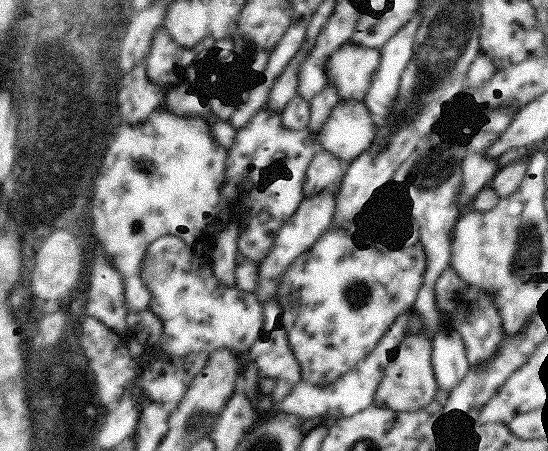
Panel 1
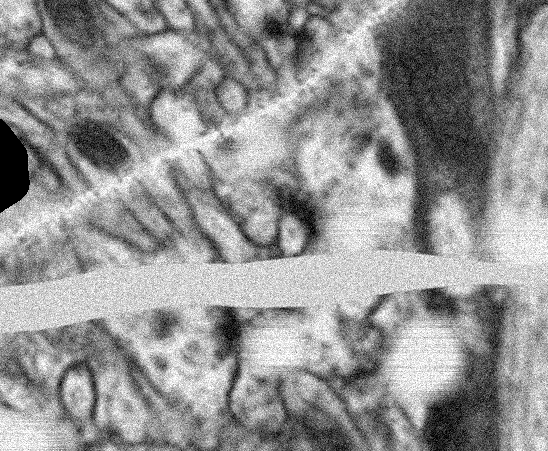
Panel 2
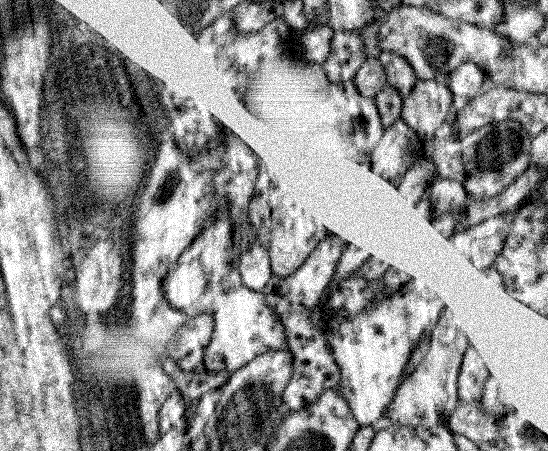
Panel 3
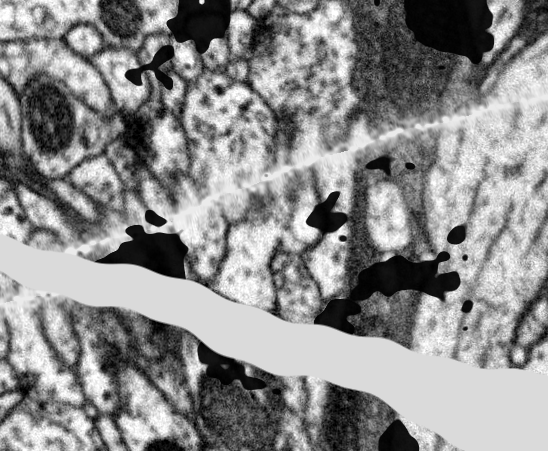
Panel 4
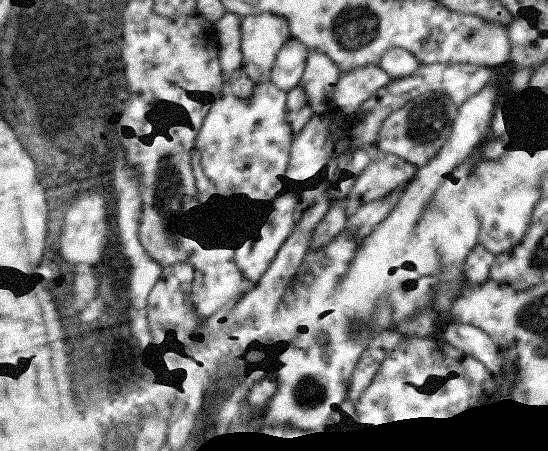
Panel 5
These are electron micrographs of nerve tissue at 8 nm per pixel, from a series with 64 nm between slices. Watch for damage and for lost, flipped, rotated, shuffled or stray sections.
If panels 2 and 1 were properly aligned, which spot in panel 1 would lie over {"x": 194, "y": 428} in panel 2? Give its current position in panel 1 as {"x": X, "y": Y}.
{"x": 335, "y": 395}

